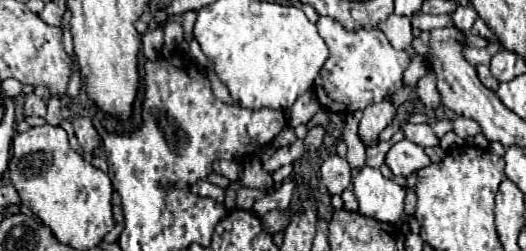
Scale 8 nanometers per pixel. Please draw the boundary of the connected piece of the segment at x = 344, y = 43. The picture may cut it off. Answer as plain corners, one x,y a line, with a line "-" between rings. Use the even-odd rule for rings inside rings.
319,17
317,29
329,47
329,59
315,79
315,93
323,109
333,113
353,113
389,99
395,91
403,89
401,79
403,71
411,63
411,57
405,51
393,49
381,29
345,31
331,17

